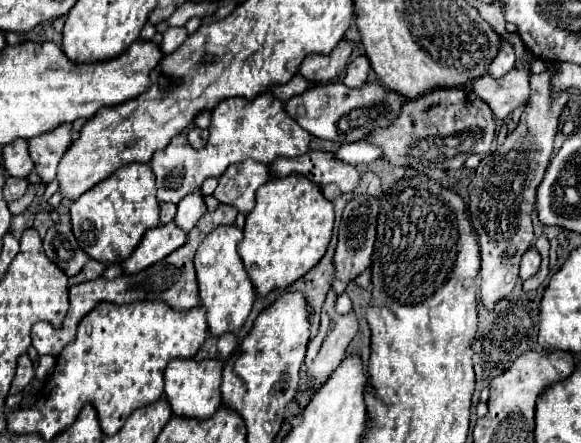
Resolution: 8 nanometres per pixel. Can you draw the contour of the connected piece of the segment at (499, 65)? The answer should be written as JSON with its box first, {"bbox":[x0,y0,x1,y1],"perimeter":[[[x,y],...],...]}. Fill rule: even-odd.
{"bbox":[490,40,516,74],"perimeter":[[[504,40],[504,50],[498,54],[498,58],[492,62],[490,66],[490,74],[508,74],[510,68],[516,66],[516,58],[514,58],[514,50],[510,46],[508,40]]]}

